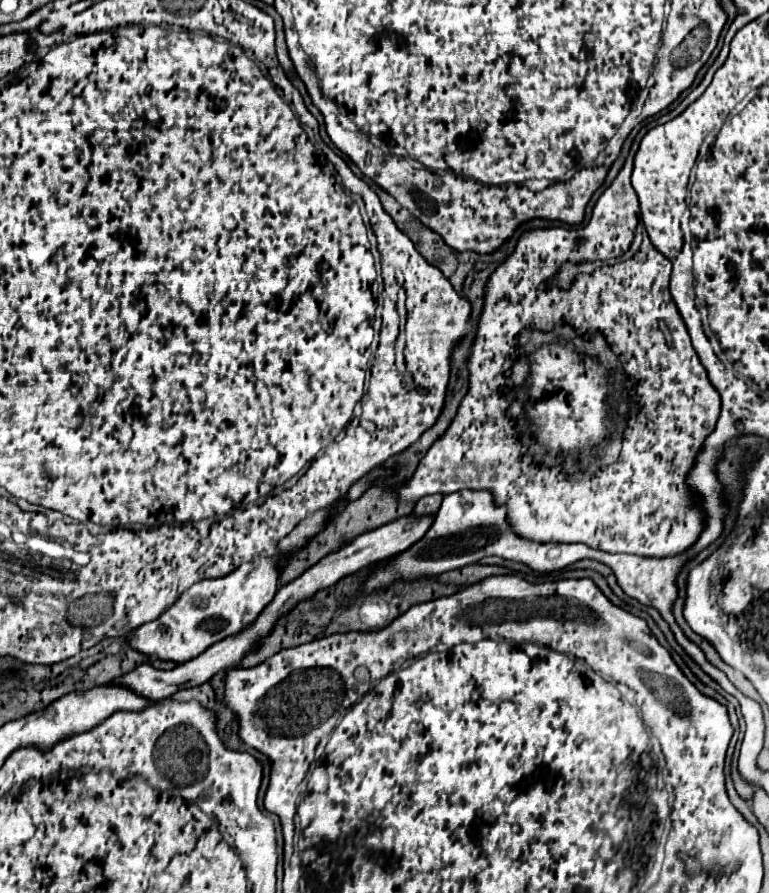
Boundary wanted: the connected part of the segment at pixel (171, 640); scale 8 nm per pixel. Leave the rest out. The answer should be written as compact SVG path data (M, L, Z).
M256 558L252 564L242 564L224 578L202 580L188 588L170 608L166 608L156 620L140 626L128 638L132 648L148 656L158 656L160 660L186 662L192 656L202 654L212 644L238 634L248 624L252 624L266 604L272 602L278 590L278 568L276 560Z

